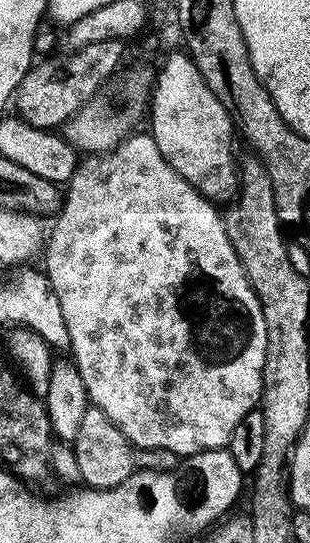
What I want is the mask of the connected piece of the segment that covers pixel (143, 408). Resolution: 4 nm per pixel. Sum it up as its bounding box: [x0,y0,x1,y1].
[45,133,267,456]

